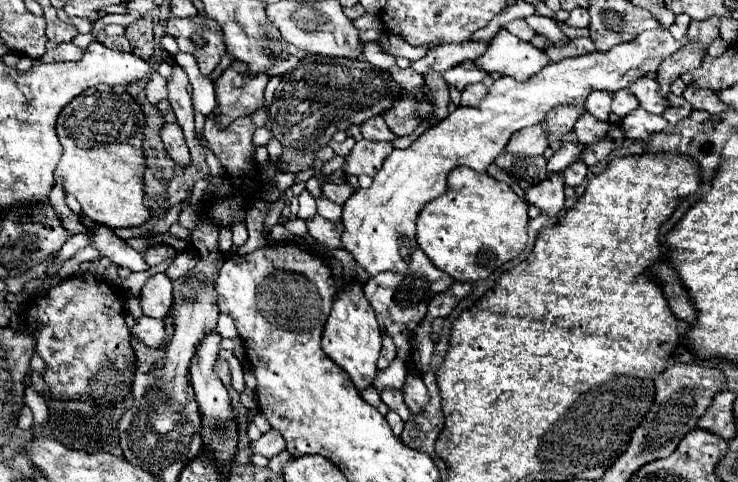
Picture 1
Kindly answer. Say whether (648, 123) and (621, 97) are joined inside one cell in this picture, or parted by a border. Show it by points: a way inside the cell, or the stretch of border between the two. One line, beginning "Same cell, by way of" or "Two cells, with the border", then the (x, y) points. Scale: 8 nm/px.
Two cells, with the border (621, 120), (625, 116), (627, 116), (627, 114), (634, 112), (637, 108), (640, 107)

